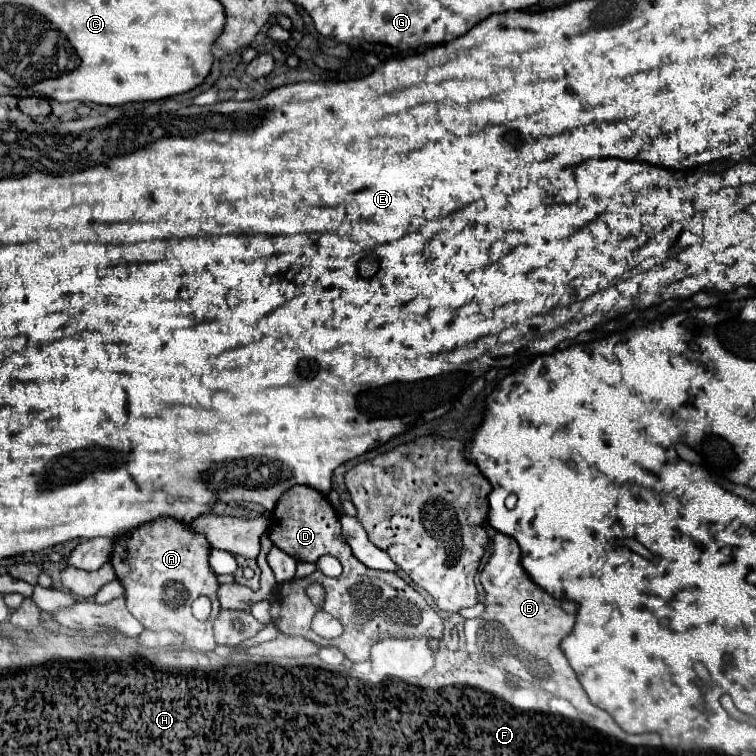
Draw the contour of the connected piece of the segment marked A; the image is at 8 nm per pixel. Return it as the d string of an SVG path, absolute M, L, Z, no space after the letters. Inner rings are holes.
M169 516L145 522L129 534L117 536L113 542L111 564L125 588L127 610L149 630L175 630L183 634L185 644L193 650L215 650L213 620L221 608L217 600L219 582L209 564L209 552L211 544L203 534ZM173 592L185 592L185 596L173 596ZM201 594L209 596L213 602L213 612L207 622L199 622L191 614L191 602Z

